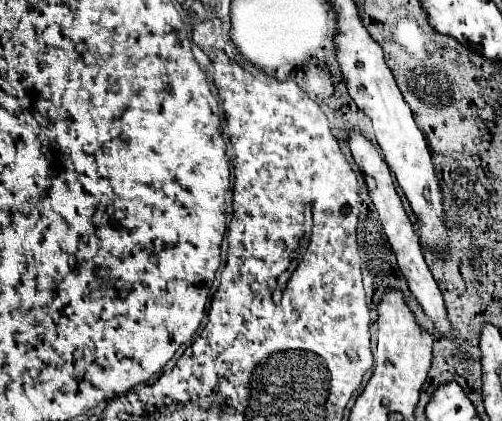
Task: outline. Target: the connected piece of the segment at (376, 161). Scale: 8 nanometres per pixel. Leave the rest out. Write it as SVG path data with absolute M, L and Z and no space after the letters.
M352 134L350 140L348 140L348 144L350 144L350 150L352 150L352 156L354 156L356 166L358 166L358 170L360 170L362 176L364 176L364 182L366 182L368 192L370 192L370 196L372 196L372 202L374 202L378 214L380 214L384 232L386 232L386 236L388 236L388 240L390 240L390 244L392 244L392 248L394 248L394 254L396 254L396 258L398 258L398 266L400 266L400 270L404 272L404 276L406 276L406 280L408 280L410 292L418 298L418 302L422 304L424 312L434 320L436 330L438 330L440 334L448 336L452 330L450 330L450 322L448 322L448 316L446 316L446 308L444 308L442 294L440 294L440 290L438 290L438 286L436 286L436 280L434 280L432 274L430 274L428 264L424 262L420 238L418 238L418 234L414 232L414 228L412 228L412 224L410 224L410 218L408 218L408 214L404 212L402 202L400 202L400 198L398 198L396 190L394 190L392 174L390 174L388 164L386 164L384 158L380 156L378 148L376 148L368 138L364 138L362 134Z

